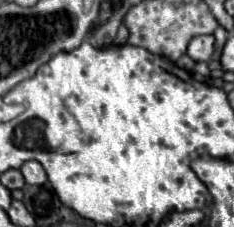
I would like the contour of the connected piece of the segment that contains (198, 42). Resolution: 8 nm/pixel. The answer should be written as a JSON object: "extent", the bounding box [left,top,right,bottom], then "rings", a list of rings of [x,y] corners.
{"extent":[187,36,215,62],"rings":[[[195,36],[191,42],[189,42],[189,48],[187,48],[187,54],[195,60],[195,62],[209,62],[211,56],[215,52],[215,38],[213,36]]]}

